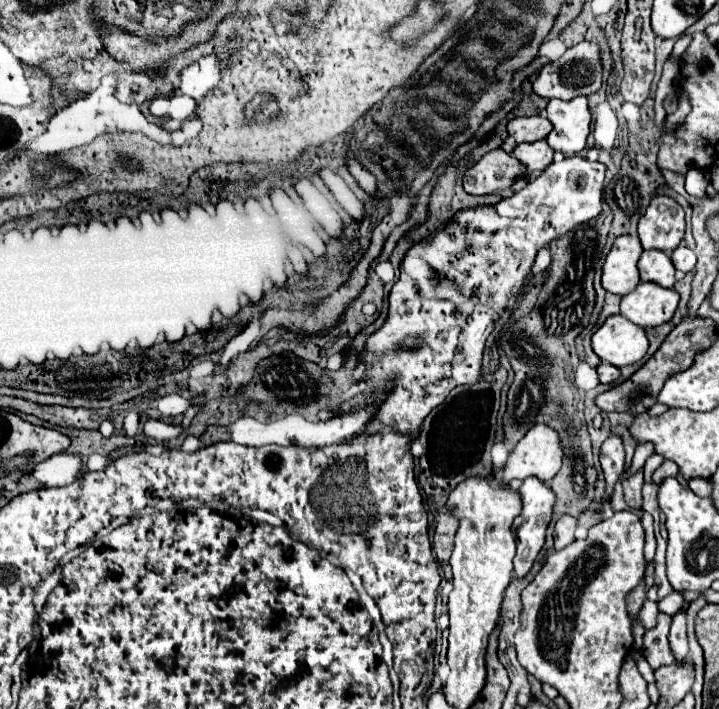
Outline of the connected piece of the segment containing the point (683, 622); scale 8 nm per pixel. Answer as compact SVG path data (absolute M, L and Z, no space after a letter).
M681 608L673 616L673 624L671 624L671 632L669 632L669 642L671 642L671 648L675 652L675 660L677 662L687 660L689 644L687 644L687 610L685 608Z

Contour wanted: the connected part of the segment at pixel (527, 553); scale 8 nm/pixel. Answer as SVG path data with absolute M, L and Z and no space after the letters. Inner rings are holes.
M531 476L529 480L523 480L519 492L521 492L521 498L523 498L523 510L521 510L521 514L515 518L513 530L517 532L515 576L521 578L521 576L525 576L525 574L531 570L531 566L533 566L533 562L535 562L539 550L541 550L543 544L545 544L545 532L547 532L547 526L549 526L549 522L551 522L553 508L555 508L555 492L553 492L545 482L541 482L541 480L535 478L535 476Z

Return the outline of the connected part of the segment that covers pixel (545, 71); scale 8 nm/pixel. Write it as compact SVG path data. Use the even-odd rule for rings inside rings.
M581 42L573 48L569 48L559 60L549 62L541 68L539 76L533 82L533 92L537 96L543 96L547 100L551 98L559 98L559 100L573 100L575 96L587 96L599 90L603 80L601 74L601 60L599 60L599 46L591 44L591 42Z

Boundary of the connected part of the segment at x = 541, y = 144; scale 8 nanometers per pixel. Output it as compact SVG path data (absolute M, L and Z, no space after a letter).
M545 140L517 144L513 150L513 156L525 166L525 174L521 176L523 180L535 178L553 162L553 150Z

